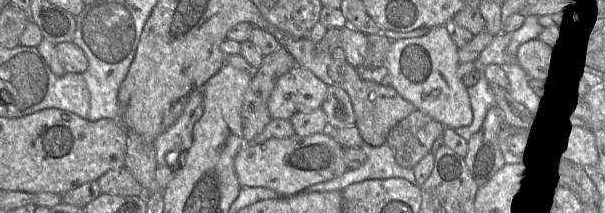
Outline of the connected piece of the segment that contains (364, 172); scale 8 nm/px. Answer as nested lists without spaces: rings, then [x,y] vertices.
[[[363,143],[361,148],[366,152],[367,159],[365,163],[359,168],[347,170],[341,176],[334,179],[320,182],[307,187],[303,192],[313,191],[342,191],[347,186],[371,179],[388,179],[388,178],[404,178],[412,183],[414,186],[418,186],[413,169],[401,167],[395,160],[394,154],[391,148],[385,143],[378,147],[370,146],[367,143]]]

